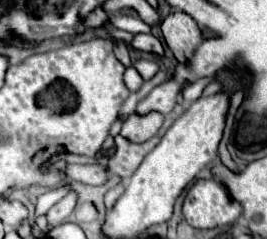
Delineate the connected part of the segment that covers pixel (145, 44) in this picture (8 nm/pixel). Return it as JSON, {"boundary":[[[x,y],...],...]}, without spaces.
{"boundary":[[[135,35],[133,41],[131,41],[131,47],[137,49],[137,51],[147,51],[147,53],[155,53],[155,55],[163,55],[163,45],[157,37],[153,35]]]}

